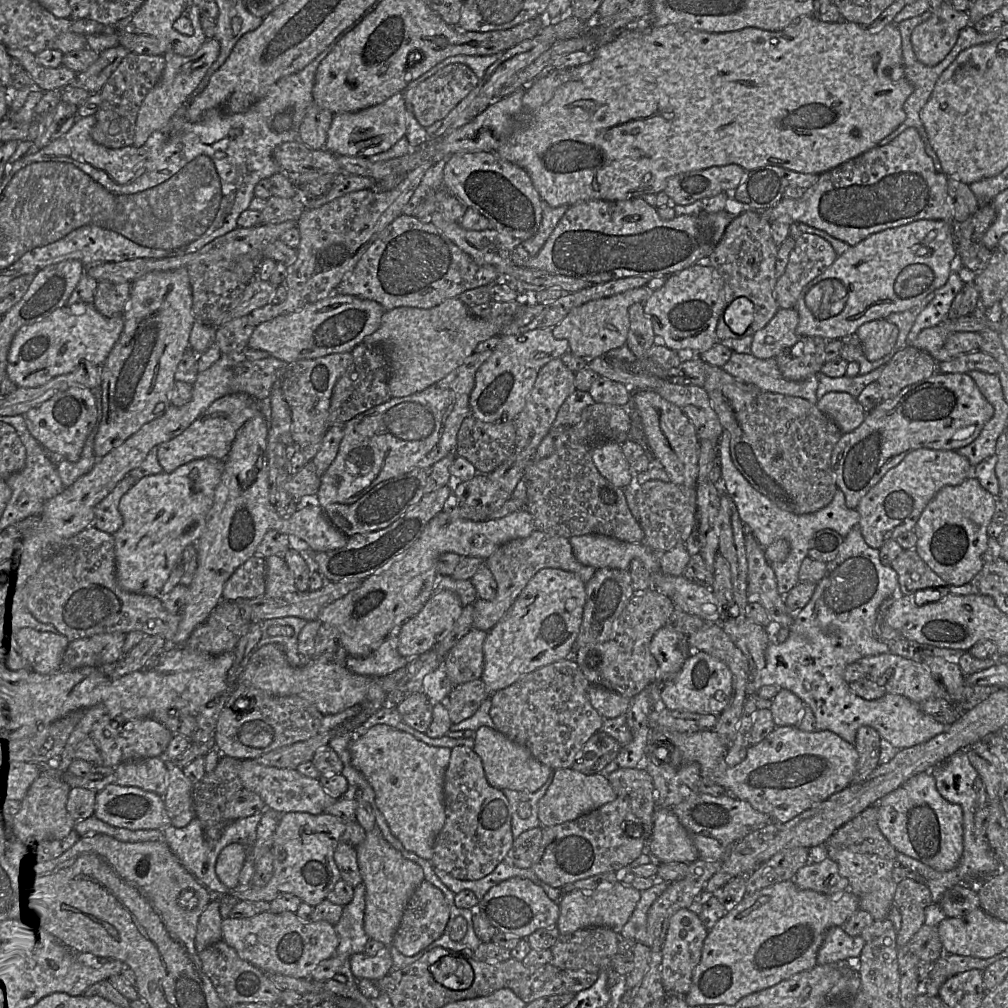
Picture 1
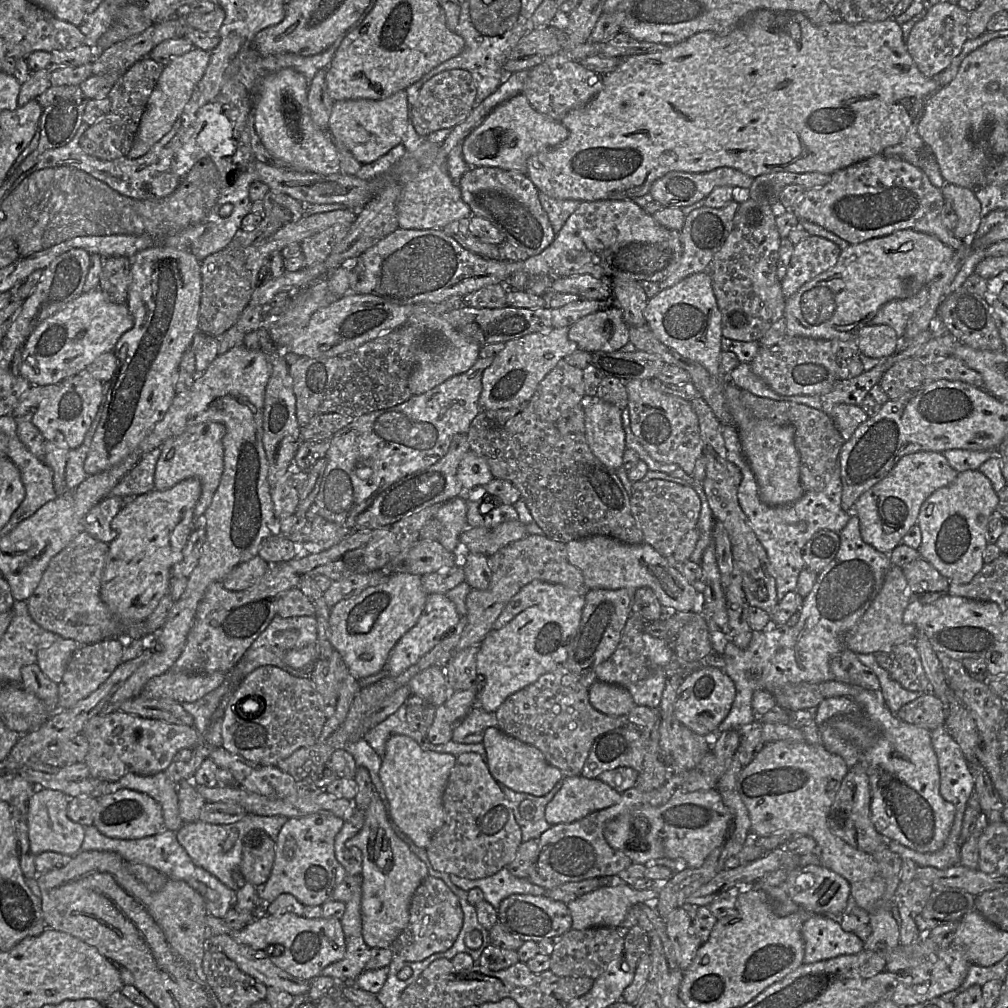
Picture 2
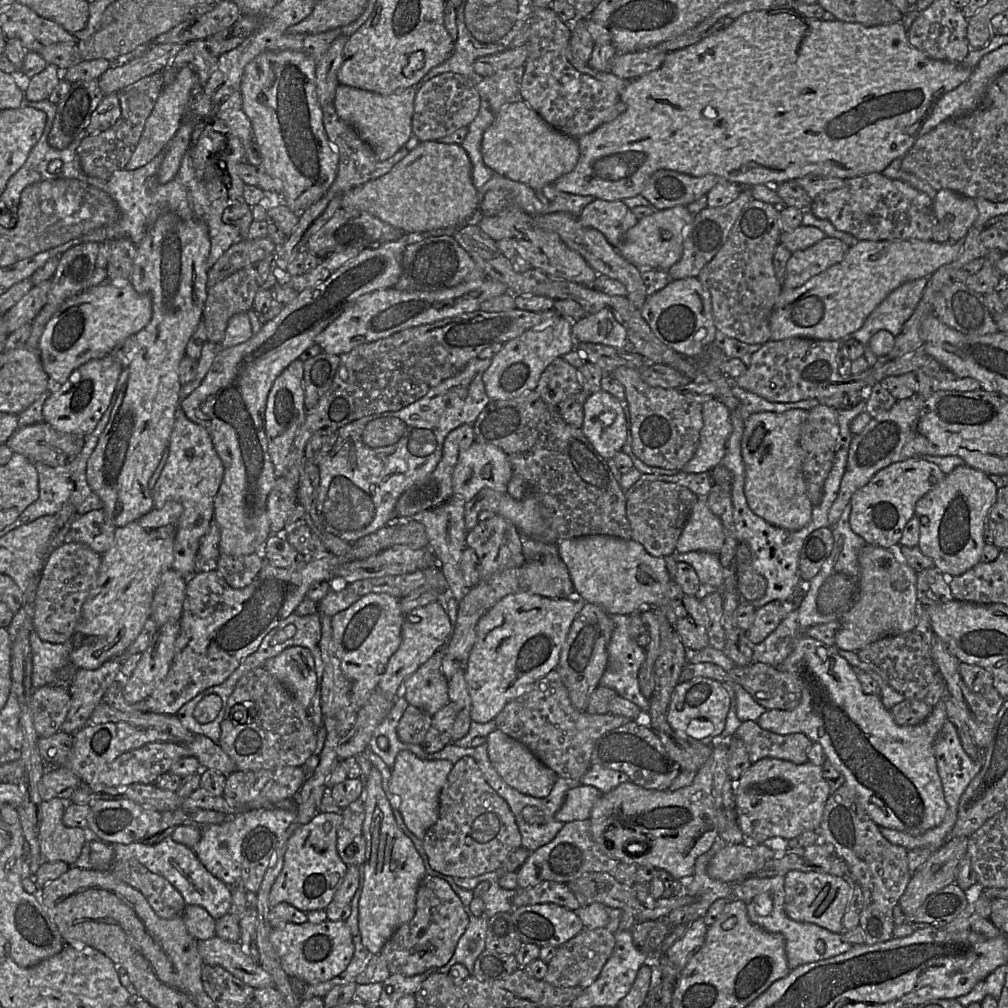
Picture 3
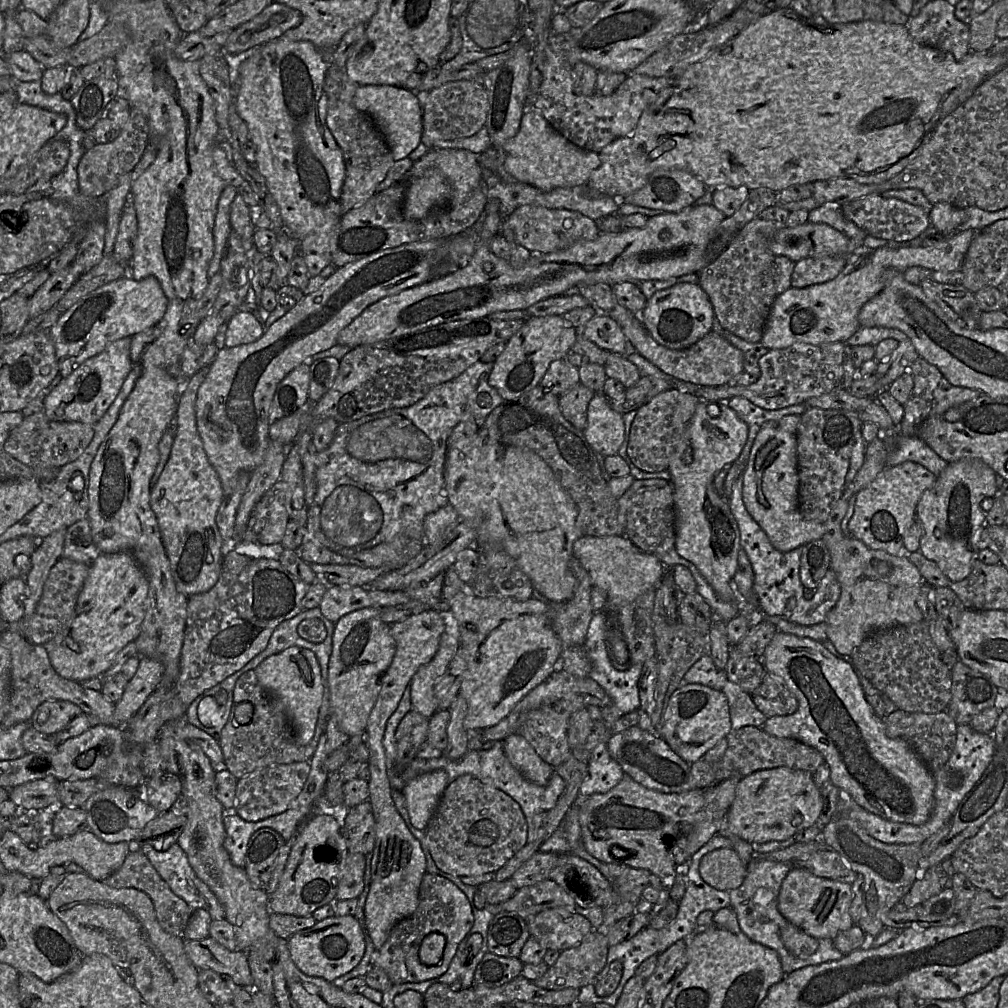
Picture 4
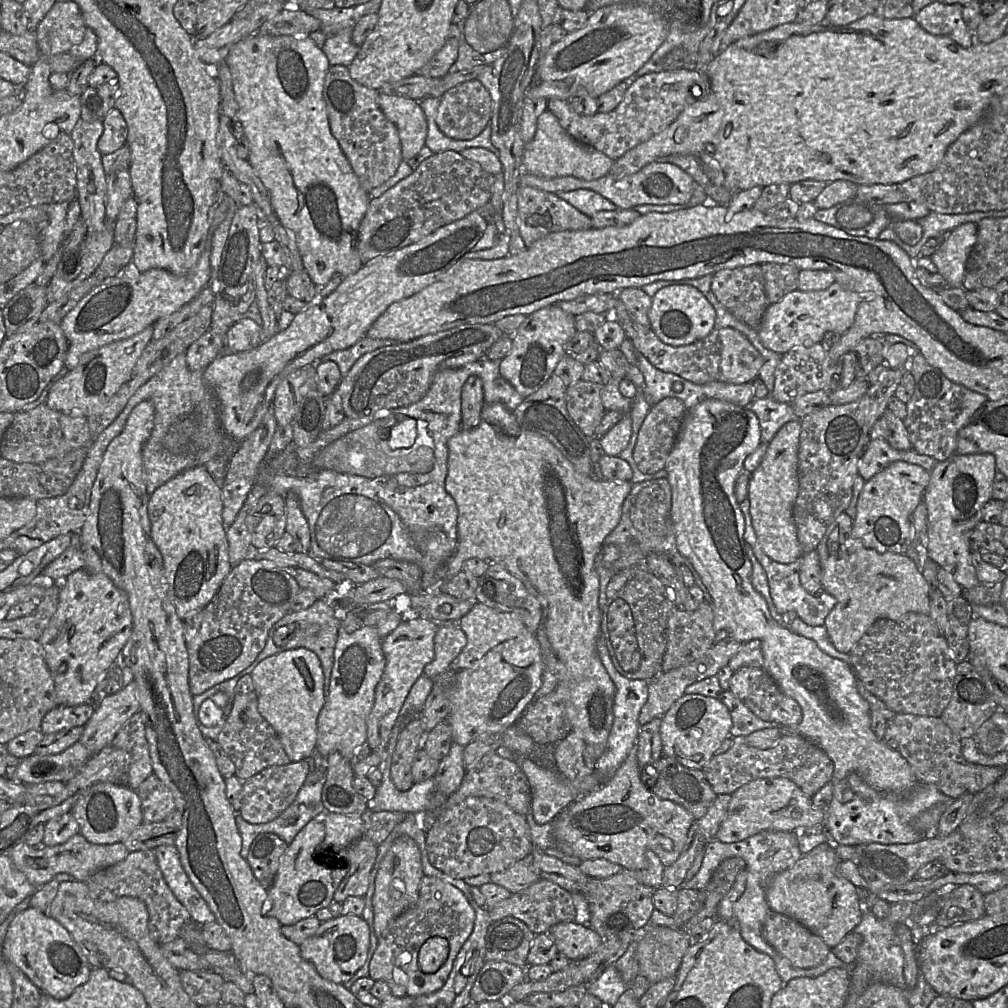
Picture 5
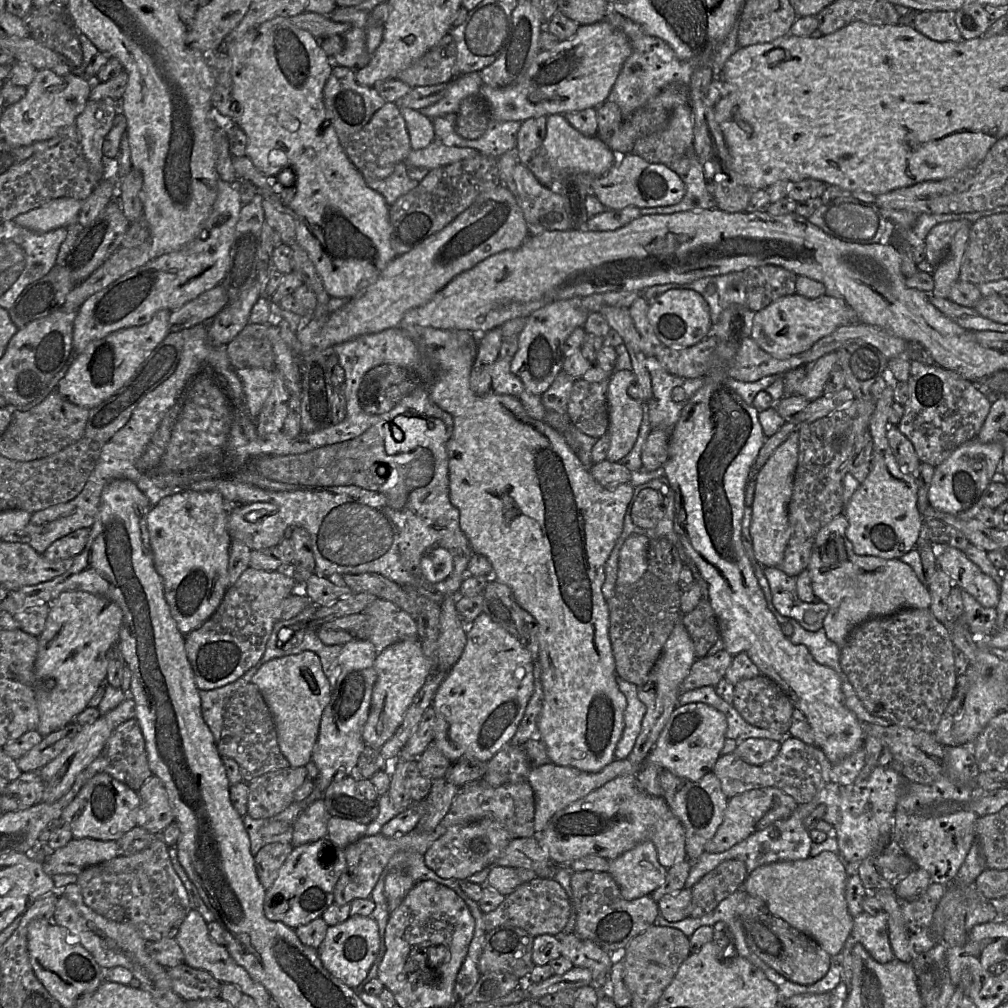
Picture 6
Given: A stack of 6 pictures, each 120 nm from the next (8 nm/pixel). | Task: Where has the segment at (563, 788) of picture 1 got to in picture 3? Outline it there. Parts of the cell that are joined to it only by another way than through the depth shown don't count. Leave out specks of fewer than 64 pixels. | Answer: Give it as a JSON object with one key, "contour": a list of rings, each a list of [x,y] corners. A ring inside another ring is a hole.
{"contour":[[[579,784],[568,790],[554,819],[563,823],[588,819],[595,802],[602,795],[601,791],[593,786]]]}

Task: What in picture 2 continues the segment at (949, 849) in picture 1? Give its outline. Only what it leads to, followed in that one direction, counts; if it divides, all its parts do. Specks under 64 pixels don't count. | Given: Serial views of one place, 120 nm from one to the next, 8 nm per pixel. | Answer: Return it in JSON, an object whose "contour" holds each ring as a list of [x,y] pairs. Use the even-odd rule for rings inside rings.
{"contour":[[[839,657],[832,659],[830,669],[833,680],[856,686],[854,700],[880,729],[875,742],[860,759],[869,776],[870,810],[876,830],[886,840],[894,840],[920,853],[940,850],[950,833],[956,808],[940,794],[940,771],[931,731],[903,721],[890,711],[879,691],[865,689],[851,681]]]}

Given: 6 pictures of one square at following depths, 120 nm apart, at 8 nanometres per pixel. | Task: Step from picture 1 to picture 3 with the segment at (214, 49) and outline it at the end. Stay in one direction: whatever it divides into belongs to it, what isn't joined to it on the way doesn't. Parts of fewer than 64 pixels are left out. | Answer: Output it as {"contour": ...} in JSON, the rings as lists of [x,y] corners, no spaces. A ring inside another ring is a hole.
{"contour":[[[184,67],[177,71],[174,79],[166,84],[159,94],[154,108],[146,120],[140,140],[125,169],[135,170],[146,165],[167,147],[178,131],[184,115],[189,111],[191,99],[199,87],[198,77],[192,69]]]}

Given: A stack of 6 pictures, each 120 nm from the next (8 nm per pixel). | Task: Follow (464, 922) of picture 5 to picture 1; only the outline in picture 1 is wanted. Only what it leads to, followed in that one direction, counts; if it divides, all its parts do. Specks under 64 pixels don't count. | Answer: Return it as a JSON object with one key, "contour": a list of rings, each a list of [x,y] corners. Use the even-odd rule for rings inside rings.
{"contour":[[[424,880],[409,898],[392,944],[404,956],[414,956],[443,935],[449,917],[450,908],[442,891]]]}

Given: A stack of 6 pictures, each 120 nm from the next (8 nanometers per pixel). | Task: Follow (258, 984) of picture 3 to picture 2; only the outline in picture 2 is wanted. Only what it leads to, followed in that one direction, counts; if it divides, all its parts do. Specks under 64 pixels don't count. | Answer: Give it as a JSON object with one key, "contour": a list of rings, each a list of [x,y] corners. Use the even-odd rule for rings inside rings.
{"contour":[[[225,934],[211,936],[207,941],[207,947],[223,952],[237,964],[242,972],[260,981],[267,988],[283,990],[292,996],[308,995],[310,983],[296,978],[274,965],[270,956],[264,951],[253,950],[244,944],[237,943]]]}

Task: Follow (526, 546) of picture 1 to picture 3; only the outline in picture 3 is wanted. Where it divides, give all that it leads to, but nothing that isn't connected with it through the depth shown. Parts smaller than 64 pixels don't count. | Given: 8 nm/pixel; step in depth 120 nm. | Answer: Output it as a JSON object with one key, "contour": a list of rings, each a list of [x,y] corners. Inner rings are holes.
{"contour":[[[543,556],[541,559],[525,561],[521,566],[505,569],[482,579],[458,602],[456,626],[445,647],[442,673],[447,681],[459,670],[466,670],[470,651],[476,641],[476,626],[479,619],[506,595],[527,592],[548,598],[567,598],[575,592],[568,568],[560,556]]]}

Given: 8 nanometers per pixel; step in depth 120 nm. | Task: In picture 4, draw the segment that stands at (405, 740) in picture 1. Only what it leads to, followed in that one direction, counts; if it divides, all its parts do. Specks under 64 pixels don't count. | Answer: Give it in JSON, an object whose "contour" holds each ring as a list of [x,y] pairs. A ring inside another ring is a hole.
{"contour":[[[432,771],[410,780],[402,790],[411,825],[424,831],[448,785],[444,771]]]}

